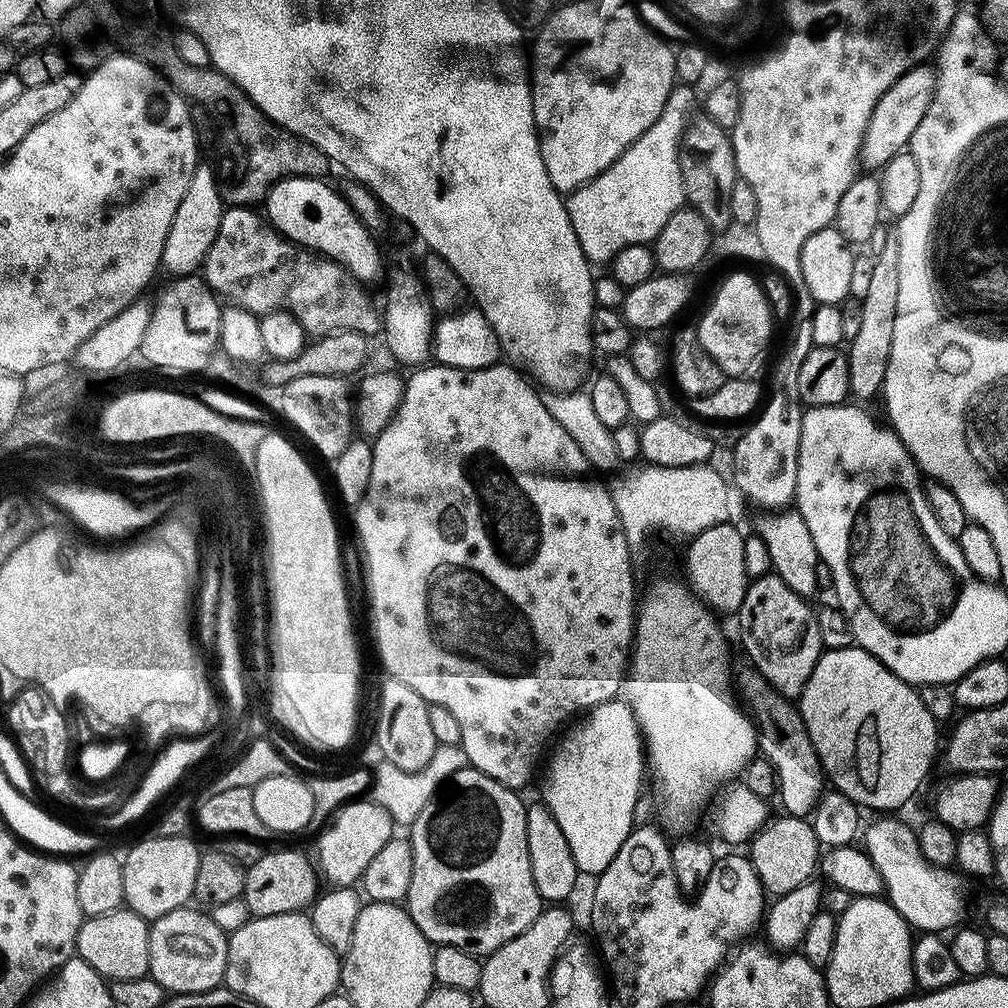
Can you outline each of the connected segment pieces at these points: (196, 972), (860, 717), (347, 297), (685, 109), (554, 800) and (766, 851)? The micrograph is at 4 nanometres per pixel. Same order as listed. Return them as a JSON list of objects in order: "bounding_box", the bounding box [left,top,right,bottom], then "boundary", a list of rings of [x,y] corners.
[{"bounding_box":[148,906,228,994],"boundary":[[[185,906],[170,910],[170,914],[162,914],[157,920],[151,921],[150,958],[148,971],[153,980],[158,981],[163,988],[172,994],[187,994],[189,992],[209,992],[212,988],[221,987],[226,958],[228,957],[228,936],[218,926],[214,926],[211,915],[199,907]]]},{"bounding_box":[798,646,938,810],"boundary":[[[851,646],[852,648],[836,648],[825,651],[820,657],[820,661],[814,666],[814,674],[806,682],[802,694],[798,698],[800,717],[806,722],[806,730],[814,742],[814,750],[820,757],[820,765],[824,768],[827,779],[834,783],[835,791],[846,794],[857,806],[868,808],[884,808],[880,810],[896,810],[900,808],[920,787],[924,784],[924,779],[928,776],[928,771],[932,768],[932,763],[938,760],[938,744],[936,748],[936,720],[932,717],[930,709],[924,705],[924,700],[919,696],[917,689],[908,684],[905,680],[899,680],[893,672],[880,660],[875,660],[865,648]]]},{"bounding_box":[202,207,382,338],"boundary":[[[225,207],[218,234],[202,265],[202,279],[217,297],[225,301],[228,299],[229,305],[242,307],[247,312],[263,314],[283,310],[294,314],[305,333],[316,338],[330,336],[333,332],[360,332],[369,338],[375,337],[375,332],[377,335],[381,331],[382,316],[377,305],[375,308],[371,298],[364,293],[365,285],[330,257],[312,252],[309,248],[301,248],[285,238],[261,213],[260,217],[256,212],[259,211],[251,207]]]},{"bounding_box":[567,83,697,262],"boundary":[[[677,83],[673,87],[658,122],[654,122],[654,126],[650,126],[650,130],[646,130],[646,134],[642,134],[642,138],[635,140],[605,172],[598,174],[598,178],[586,182],[580,188],[575,188],[567,197],[570,226],[574,226],[574,234],[578,234],[578,242],[588,261],[611,262],[618,254],[618,250],[622,250],[626,246],[651,245],[662,230],[662,226],[666,226],[670,214],[685,207],[684,175],[680,169],[680,157],[684,129],[688,127],[690,117],[693,115],[691,112],[692,103],[696,100],[695,91],[697,89],[691,84]]]},{"bounding_box":[542,698,646,878],"boundary":[[[617,698],[602,702],[580,719],[567,729],[568,733],[565,731],[559,737],[561,740],[556,753],[547,757],[542,802],[550,814],[554,814],[558,826],[562,826],[566,842],[570,842],[577,873],[584,875],[585,872],[590,878],[596,878],[614,861],[614,856],[634,829],[632,819],[636,816],[636,803],[640,800],[640,783],[646,780],[646,753],[640,727],[627,700]]]},{"bounding_box":[750,814,822,897],"boundary":[[[787,814],[773,815],[750,841],[750,859],[761,886],[769,897],[790,894],[817,875],[822,859],[822,845],[812,829],[811,819]]]}]

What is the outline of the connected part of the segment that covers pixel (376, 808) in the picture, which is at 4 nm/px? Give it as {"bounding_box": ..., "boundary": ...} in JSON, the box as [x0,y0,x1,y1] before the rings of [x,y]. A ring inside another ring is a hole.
{"bounding_box":[315,802,394,886],"boundary":[[[368,802],[365,808],[344,806],[331,817],[332,825],[320,836],[320,845],[316,848],[315,859],[318,872],[332,886],[352,886],[363,877],[366,866],[386,842],[394,839],[394,823],[390,813],[380,804]],[[320,859],[320,860],[319,860]],[[356,880],[356,881],[355,881]]]}

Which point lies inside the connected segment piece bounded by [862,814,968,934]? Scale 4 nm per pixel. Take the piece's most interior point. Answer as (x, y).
(931, 898)

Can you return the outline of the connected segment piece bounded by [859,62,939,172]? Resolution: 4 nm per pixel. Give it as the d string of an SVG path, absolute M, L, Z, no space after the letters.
M925 62L916 65L907 71L902 78L890 86L875 104L872 118L867 124L866 134L863 136L863 144L860 147L859 165L868 172L876 172L888 164L890 158L903 151L912 141L914 130L925 117L930 102L936 92L936 84L939 80L937 69Z

